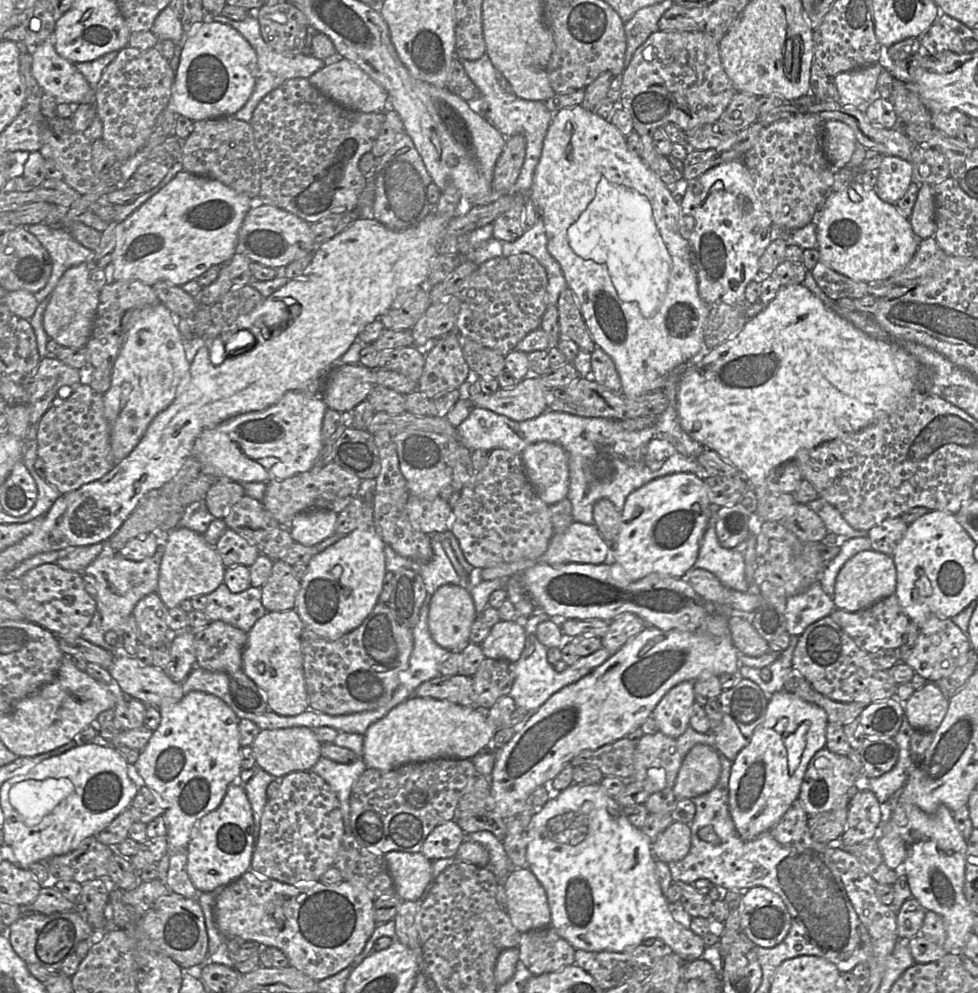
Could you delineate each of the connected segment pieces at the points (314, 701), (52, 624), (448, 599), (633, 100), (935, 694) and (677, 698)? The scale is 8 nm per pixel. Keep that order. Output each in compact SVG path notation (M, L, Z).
M378 602L357 628L337 640L327 640L309 628L301 636L303 673L309 709L346 715L386 704L407 671L413 649L413 629L400 624L388 604Z
M56 563L41 564L21 578L23 593L15 601L25 620L52 632L55 636L78 637L95 612L95 599L84 589L82 572L69 571Z
M446 584L436 590L429 602L428 627L433 640L451 652L461 652L470 643L470 630L478 613L471 593L460 585Z
M656 31L635 51L621 73L619 105L627 110L642 142L641 158L670 191L677 180L673 165L656 149L653 134L659 127L674 123L684 132L718 120L736 93L724 71L718 43L698 31Z
M926 683L905 702L905 717L914 731L934 733L942 723L949 699L936 683Z
M684 681L672 687L651 713L659 731L677 739L689 726L691 709L695 703L693 682Z

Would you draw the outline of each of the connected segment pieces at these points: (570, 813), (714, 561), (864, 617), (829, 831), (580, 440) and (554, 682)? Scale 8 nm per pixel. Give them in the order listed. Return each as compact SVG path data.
M573 783L566 789L560 791L559 795L549 800L532 817L527 827L527 867L535 875L544 887L548 899L551 914L550 926L567 940L575 950L585 950L589 952L610 951L622 952L629 948L634 948L648 939L659 939L667 944L670 951L677 954L682 961L689 962L702 957L706 947L703 938L691 931L683 923L673 917L672 905L663 896L660 886L655 877L655 858L651 851L651 841L641 829L634 827L624 815L622 808L616 801L608 796L601 788L600 784L578 785Z
M713 508L693 568L708 570L726 587L745 593L750 586L745 576L743 553L737 548L728 549L721 546L715 532L715 525L716 509Z
M895 593L857 612L834 609L829 616L860 649L868 653L899 648L909 625L909 618L902 610Z
M854 785L838 798L832 809L809 815L807 825L814 840L829 843L840 838L846 827L850 801L858 791Z
M668 390L668 394L665 394L668 400L668 404L666 409L663 413L657 416L656 423L646 429L639 430L639 431L627 431L623 429L620 424L616 420L606 419L606 418L586 418L581 416L572 415L565 412L556 412L547 410L538 417L522 422L516 422L513 421L506 416L496 414L490 410L484 409L484 408L478 408L474 407L471 413L469 414L468 418L464 420L457 428L458 431L458 441L459 443L469 449L470 451L476 450L476 449L483 449L488 452L494 450L494 449L505 449L509 450L511 452L517 453L521 455L522 451L530 444L540 442L540 441L547 441L554 444L557 444L561 446L568 456L568 467L569 467L569 489L567 493L567 498L570 500L572 504L572 515L573 519L576 522L580 522L583 524L594 524L593 520L593 506L596 501L600 499L608 499L612 502L612 504L615 506L616 510L621 513L624 508L624 503L627 498L627 496L633 492L634 490L637 490L638 488L644 486L648 482L663 477L666 475L670 475L673 473L693 473L702 478L703 480L707 478L707 475L704 472L704 469L702 466L698 463L698 456L705 450L705 447L701 445L700 443L694 441L691 437L689 437L681 428L678 418L678 411L677 411L677 390Z
M535 611L522 622L526 633L526 643L520 658L514 663L515 680L508 694L514 700L516 707L525 708L531 713L534 713L554 693L569 684L577 682L612 656L606 649L601 648L588 656L580 657L576 663L568 666L565 671L556 672L553 665L547 660L547 648L536 637L537 626L546 620L550 620L550 616L544 612Z

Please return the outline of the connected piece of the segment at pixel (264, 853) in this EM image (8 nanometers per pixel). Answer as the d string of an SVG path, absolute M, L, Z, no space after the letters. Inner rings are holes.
M310 770L289 773L280 778L280 786L277 791L277 795L268 799L266 802L260 821L258 840L252 853L249 871L252 871L259 877L274 879L293 886L308 885L310 883L319 881L323 873L334 865L344 833L345 831L343 827L340 803L328 783L319 775Z

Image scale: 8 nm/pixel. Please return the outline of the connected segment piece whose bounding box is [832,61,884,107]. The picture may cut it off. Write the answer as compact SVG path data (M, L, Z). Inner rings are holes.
M878 62L869 66L841 72L832 78L842 105L859 107L876 91L878 76L883 70Z

